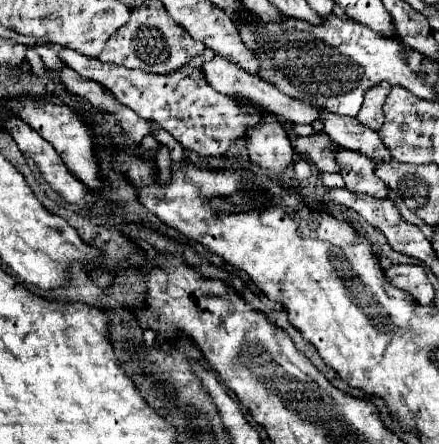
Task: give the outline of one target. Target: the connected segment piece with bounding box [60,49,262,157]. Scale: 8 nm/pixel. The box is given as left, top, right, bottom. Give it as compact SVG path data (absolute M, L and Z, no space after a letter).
M62 49L60 59L74 69L82 79L96 81L104 85L114 97L138 113L142 119L156 121L162 129L166 129L184 149L196 151L198 155L212 157L222 155L226 149L236 141L236 137L244 137L250 127L256 127L262 119L258 107L254 105L240 105L236 99L214 91L200 69L182 67L174 73L156 75L144 73L138 69L126 69L112 63L102 63L98 59L90 59L74 49Z

